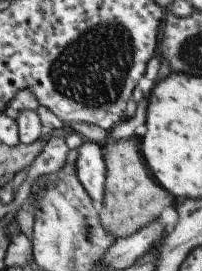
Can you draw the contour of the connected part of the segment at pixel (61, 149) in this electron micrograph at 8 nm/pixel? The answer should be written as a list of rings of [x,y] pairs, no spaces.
[[[50,137],[50,139],[46,139],[42,151],[30,162],[27,181],[33,182],[42,174],[48,175],[58,171],[64,165],[64,161],[66,161],[68,150],[62,137]]]

